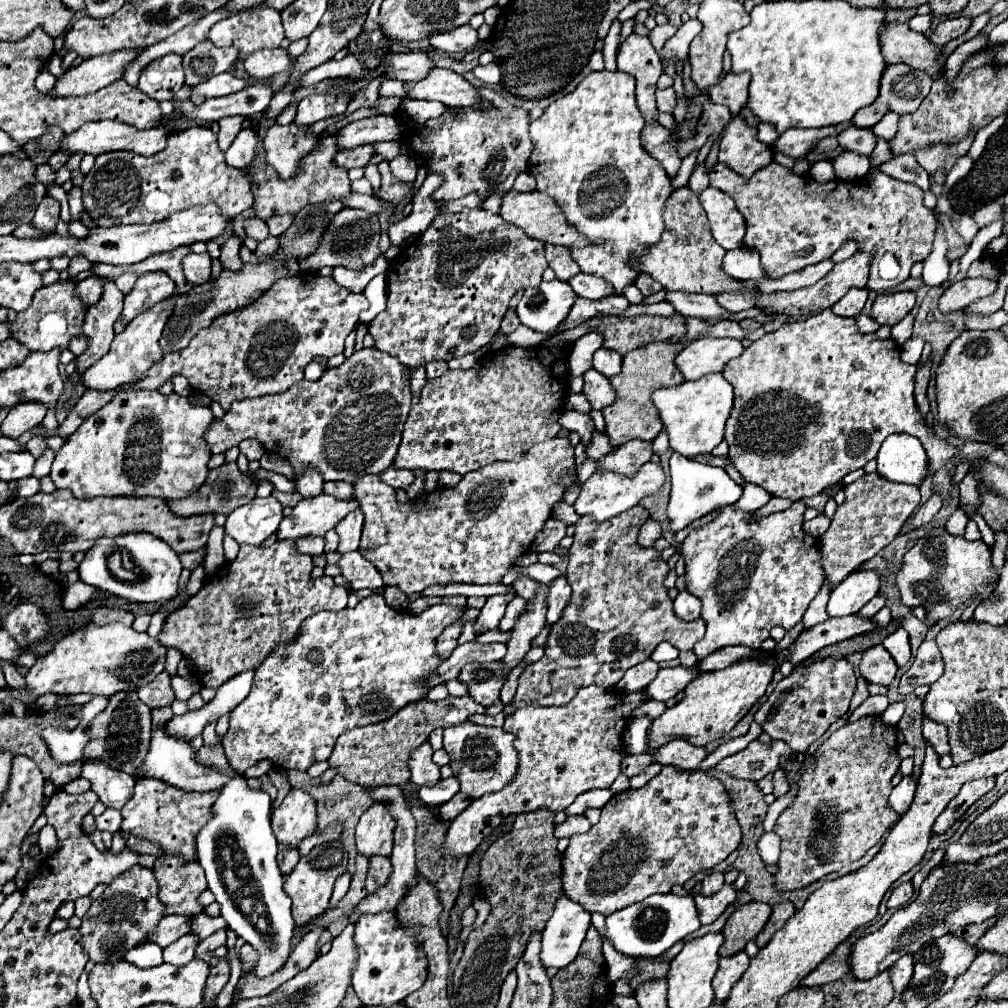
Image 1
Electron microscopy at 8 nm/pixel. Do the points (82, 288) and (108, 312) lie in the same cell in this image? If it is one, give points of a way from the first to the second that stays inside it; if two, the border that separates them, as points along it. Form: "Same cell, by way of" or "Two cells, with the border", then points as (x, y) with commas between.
Two cells, with the border (86, 308), (97, 303), (98, 300), (101, 298), (101, 295), (103, 294), (103, 286), (101, 283), (101, 279)

